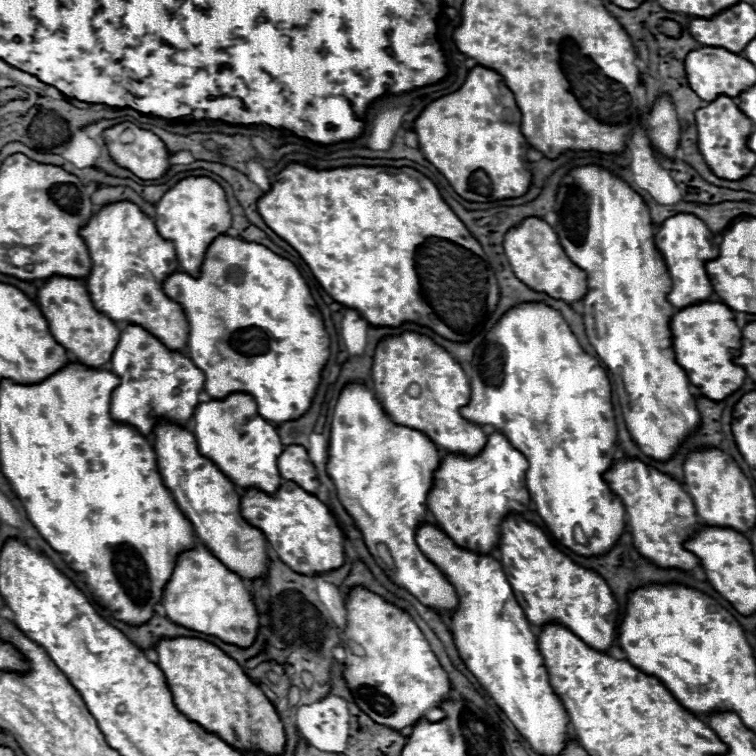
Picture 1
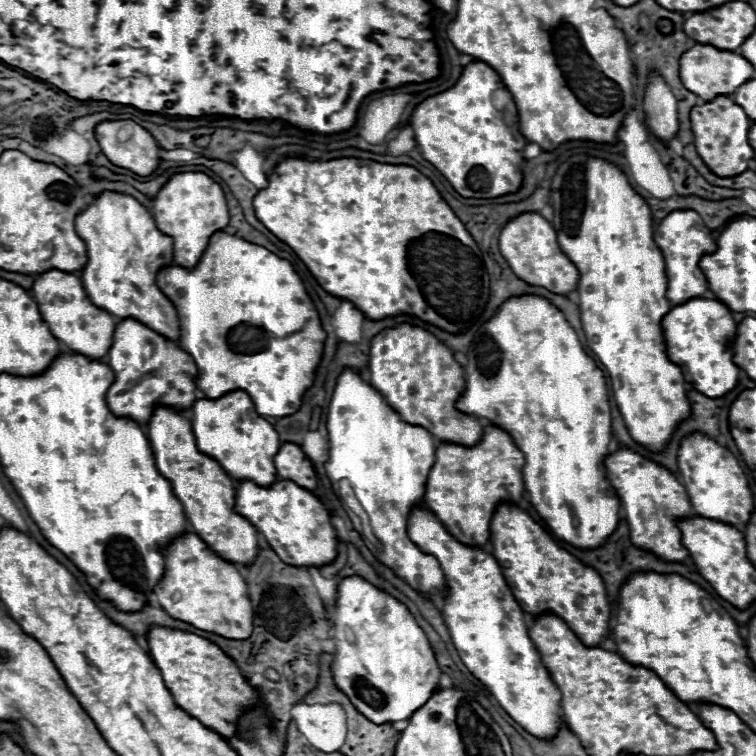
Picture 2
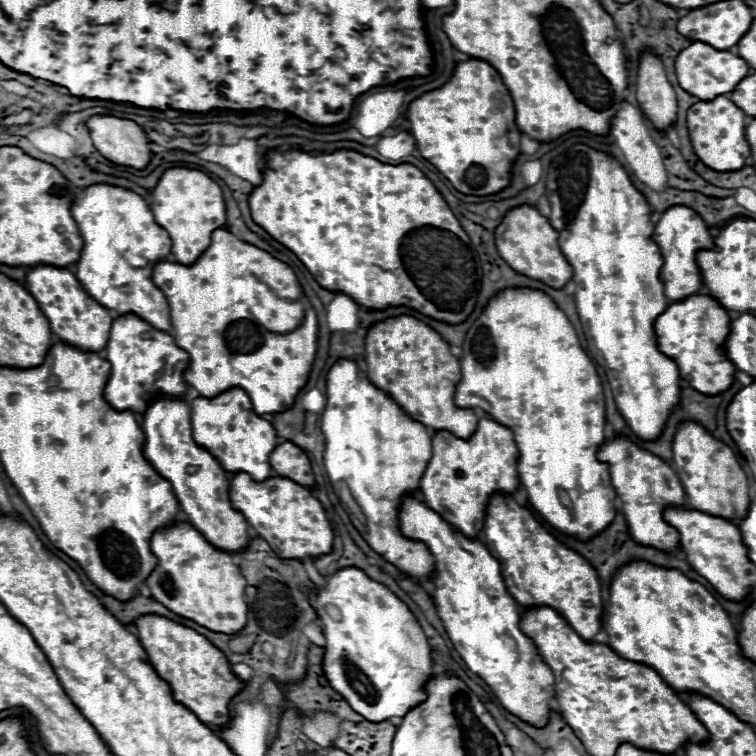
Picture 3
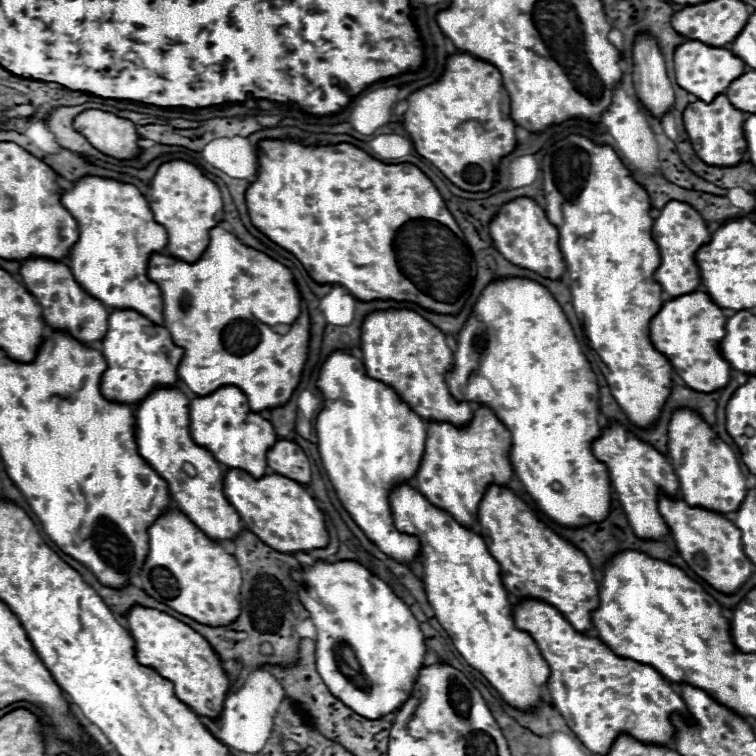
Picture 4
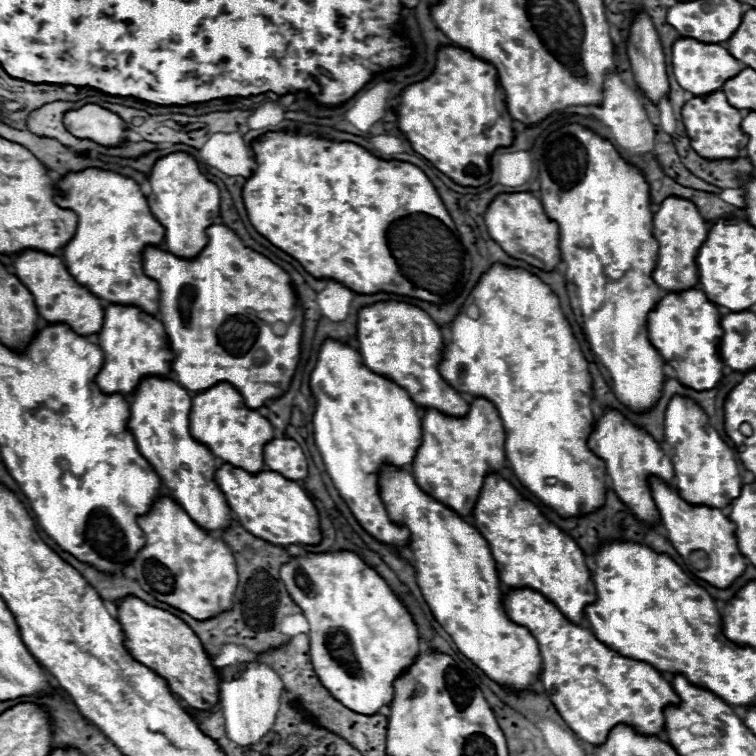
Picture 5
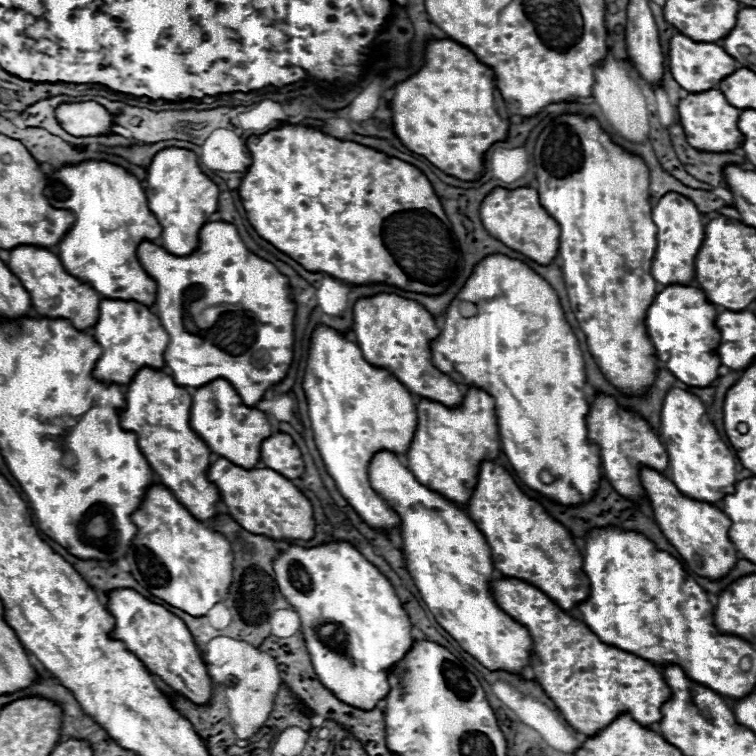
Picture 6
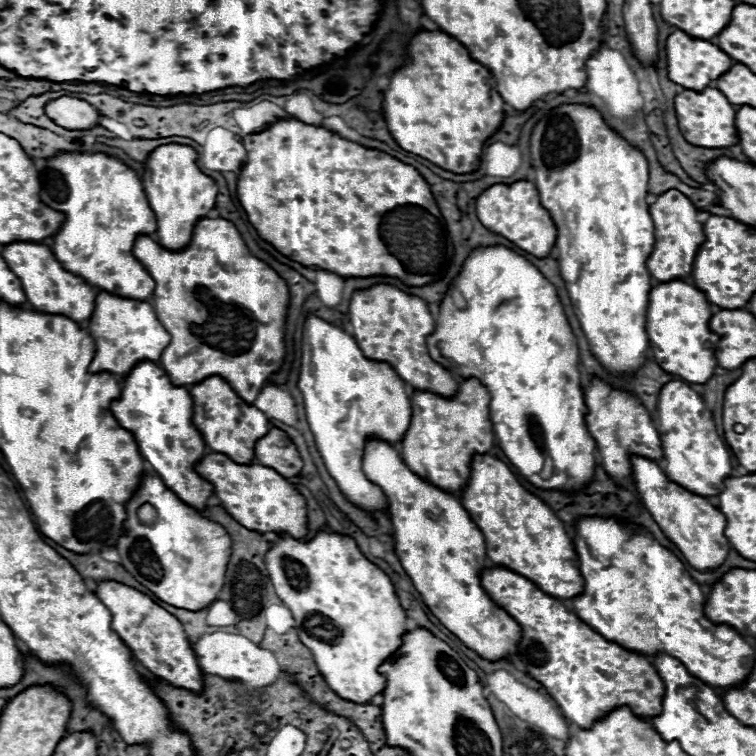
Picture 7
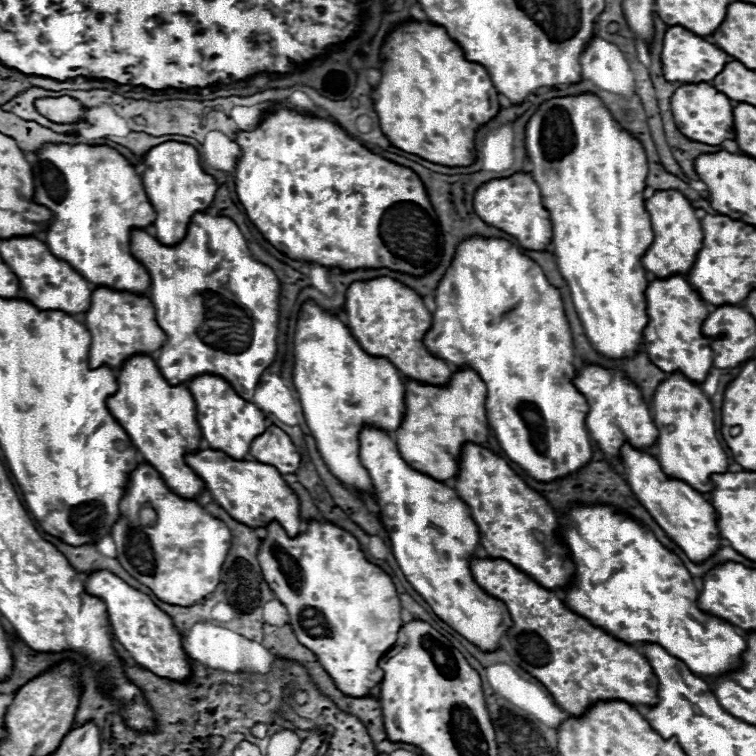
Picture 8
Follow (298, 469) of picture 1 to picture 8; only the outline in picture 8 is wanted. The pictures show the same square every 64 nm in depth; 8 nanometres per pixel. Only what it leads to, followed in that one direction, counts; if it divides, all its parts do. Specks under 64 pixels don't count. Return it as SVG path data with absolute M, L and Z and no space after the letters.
M268 426L264 434L252 440L250 456L262 464L274 466L282 476L294 474L300 468L300 454L296 446L278 426Z

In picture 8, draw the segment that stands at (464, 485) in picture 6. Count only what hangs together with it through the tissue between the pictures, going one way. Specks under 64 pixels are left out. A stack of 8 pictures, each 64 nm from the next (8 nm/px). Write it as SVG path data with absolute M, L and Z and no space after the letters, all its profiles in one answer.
M466 368L452 376L448 388L420 384L414 380L406 382L406 416L402 426L396 430L398 452L408 466L438 480L450 482L460 472L460 452L466 442L484 446L490 436L486 418L486 388L480 376Z

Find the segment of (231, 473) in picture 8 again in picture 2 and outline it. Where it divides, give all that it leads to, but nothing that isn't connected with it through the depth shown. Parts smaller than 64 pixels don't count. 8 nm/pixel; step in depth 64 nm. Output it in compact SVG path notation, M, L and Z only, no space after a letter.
M280 480L270 488L262 488L254 482L238 482L234 510L266 538L272 550L286 564L318 568L334 562L338 556L338 536L328 510L312 492L292 484L292 480Z

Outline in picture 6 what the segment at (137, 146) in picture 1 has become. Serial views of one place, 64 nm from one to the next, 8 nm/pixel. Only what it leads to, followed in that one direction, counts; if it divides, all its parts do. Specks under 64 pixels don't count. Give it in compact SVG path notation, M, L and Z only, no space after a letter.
M96 102L60 104L56 110L60 126L72 136L102 136L112 134L114 118Z

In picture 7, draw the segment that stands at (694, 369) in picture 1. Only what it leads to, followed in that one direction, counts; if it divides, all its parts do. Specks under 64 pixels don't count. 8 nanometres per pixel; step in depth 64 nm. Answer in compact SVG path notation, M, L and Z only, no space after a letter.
M682 280L654 286L650 292L650 304L646 314L646 334L650 340L654 362L662 370L676 374L690 384L706 384L714 376L714 368L718 366L714 356L718 334L710 330L710 318L710 302L698 288Z

